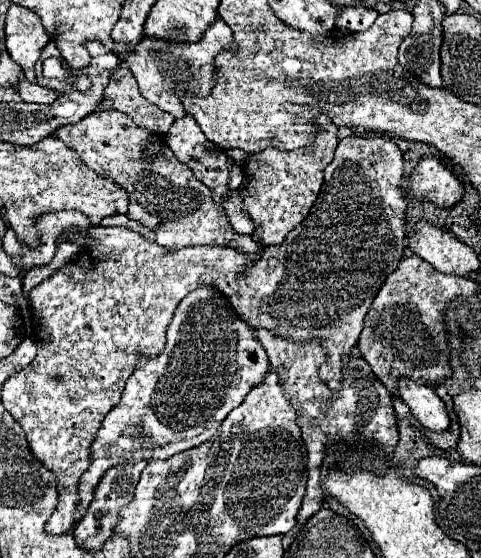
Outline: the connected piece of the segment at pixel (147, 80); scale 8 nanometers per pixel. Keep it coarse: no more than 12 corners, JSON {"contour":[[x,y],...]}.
{"contour":[[221,16],[195,44],[144,38],[121,58],[139,92],[175,118],[207,96],[213,58],[235,50]]}

